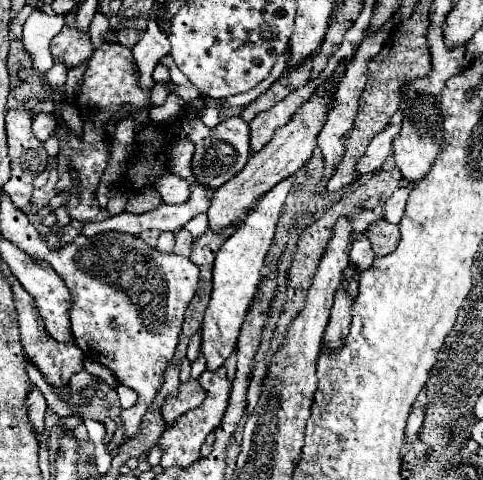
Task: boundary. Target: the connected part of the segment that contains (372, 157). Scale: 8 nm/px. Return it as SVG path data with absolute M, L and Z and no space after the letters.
M390 121L386 125L384 131L380 131L368 145L364 157L360 157L360 161L356 163L356 171L360 175L366 175L366 173L372 173L376 171L384 161L386 157L390 155L390 149L392 149L392 139L396 137L396 133L400 131L400 123L394 123Z

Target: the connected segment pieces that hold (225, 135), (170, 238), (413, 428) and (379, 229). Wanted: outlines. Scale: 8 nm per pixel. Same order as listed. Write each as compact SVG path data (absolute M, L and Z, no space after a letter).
M230 117L212 129L206 127L200 119L194 121L194 127L192 121L190 125L182 123L182 127L186 127L186 135L194 143L192 173L198 185L204 185L206 189L218 189L220 185L224 185L228 179L232 179L236 173L244 169L250 157L250 127L248 123L244 123L242 117Z
M164 231L160 233L158 237L158 245L156 245L160 251L174 251L174 233L172 231Z
M414 407L410 411L408 425L406 425L406 441L410 441L412 437L416 437L420 433L422 423L424 423L424 411L422 411L422 407Z
M378 219L368 226L367 236L376 255L388 255L398 245L400 229L398 229L398 225L392 225L384 219Z

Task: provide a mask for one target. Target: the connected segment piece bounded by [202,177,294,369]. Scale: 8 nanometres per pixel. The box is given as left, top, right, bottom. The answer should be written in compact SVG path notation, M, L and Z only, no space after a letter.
M286 177L280 183L276 183L270 191L266 191L258 199L256 207L246 215L246 219L234 229L234 233L222 243L220 251L216 253L212 297L202 323L202 355L208 361L208 369L220 369L236 349L236 339L240 335L240 327L248 311L248 301L252 301L252 297L256 295L262 277L260 271L264 267L264 257L274 239L280 209L292 185L294 177Z

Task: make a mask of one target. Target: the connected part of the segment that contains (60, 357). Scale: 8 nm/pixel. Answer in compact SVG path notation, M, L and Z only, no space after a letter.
M8 277L8 283L12 285L14 291L14 299L16 299L16 309L18 309L18 323L20 323L20 335L22 335L22 347L26 357L30 359L30 363L42 373L42 377L52 385L52 387L64 387L68 383L68 379L78 373L84 367L84 353L78 349L78 345L72 341L72 345L62 345L56 339L52 339L48 335L48 331L44 329L42 317L32 301L32 297L24 291L24 287L16 281L16 277Z

